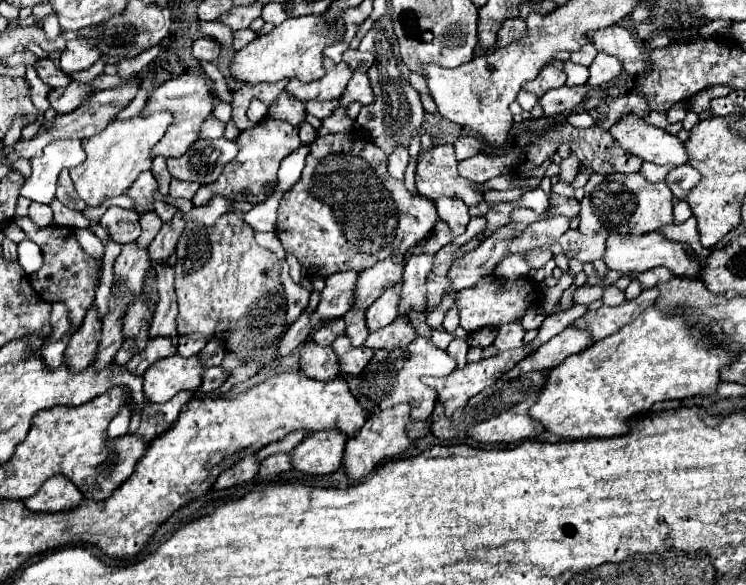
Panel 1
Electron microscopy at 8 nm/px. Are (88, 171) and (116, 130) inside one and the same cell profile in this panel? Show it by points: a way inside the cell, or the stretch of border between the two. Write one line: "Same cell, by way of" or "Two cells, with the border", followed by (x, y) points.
Same cell, by way of (100, 150)

